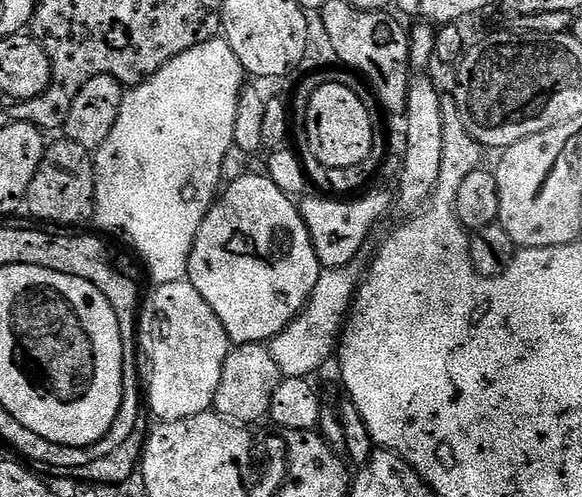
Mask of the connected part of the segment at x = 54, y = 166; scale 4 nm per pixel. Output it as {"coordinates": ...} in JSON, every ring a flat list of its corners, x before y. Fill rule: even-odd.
{"coordinates":[[59,140,47,147,44,158,41,159,34,178,30,180,23,205,37,218,37,223,61,222,61,227,72,228,75,222,89,217,96,201,96,172,89,151,84,150,76,142]]}

